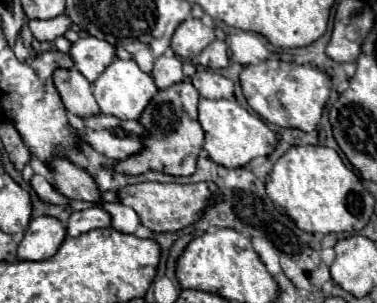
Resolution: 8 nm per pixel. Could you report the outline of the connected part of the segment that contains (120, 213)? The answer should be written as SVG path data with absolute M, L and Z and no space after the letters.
M114 202L114 204L102 204L104 210L110 212L112 216L112 228L118 230L118 232L124 232L124 234L134 234L140 226L140 218L138 214L128 208L128 206L122 206L120 202Z

